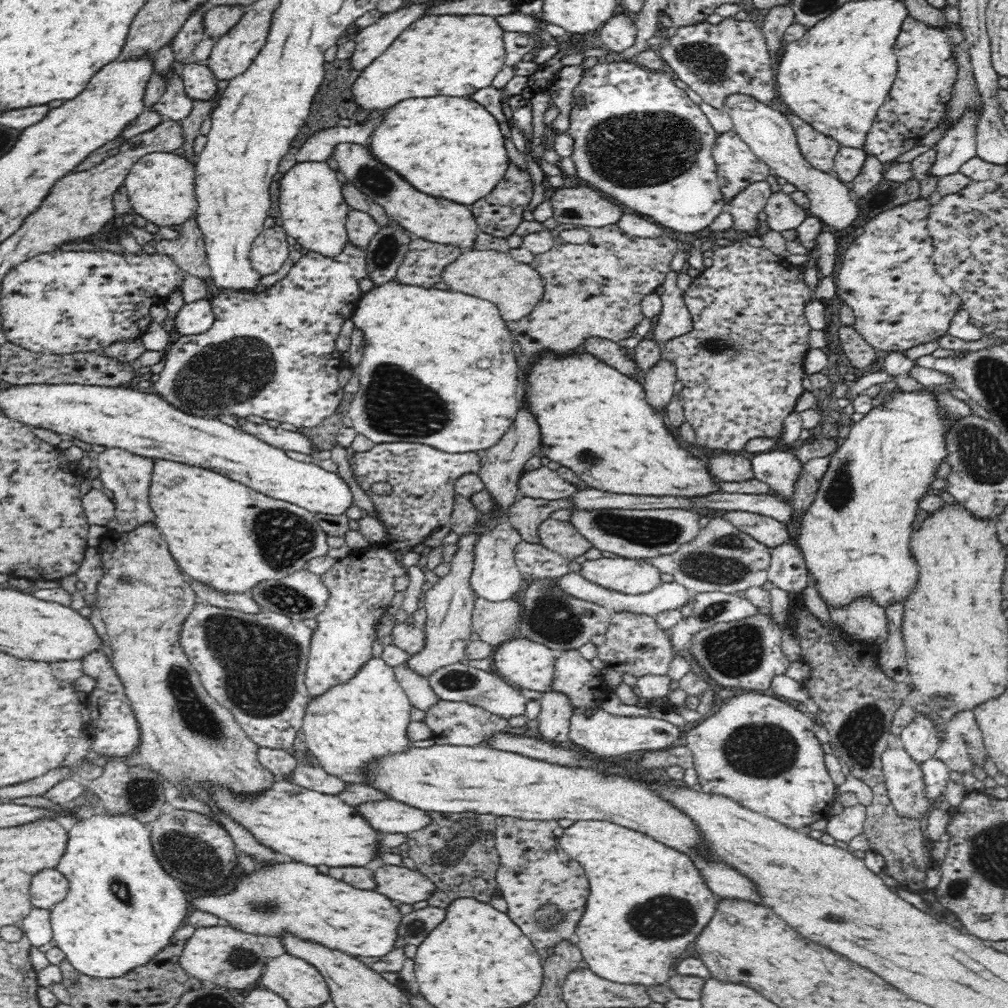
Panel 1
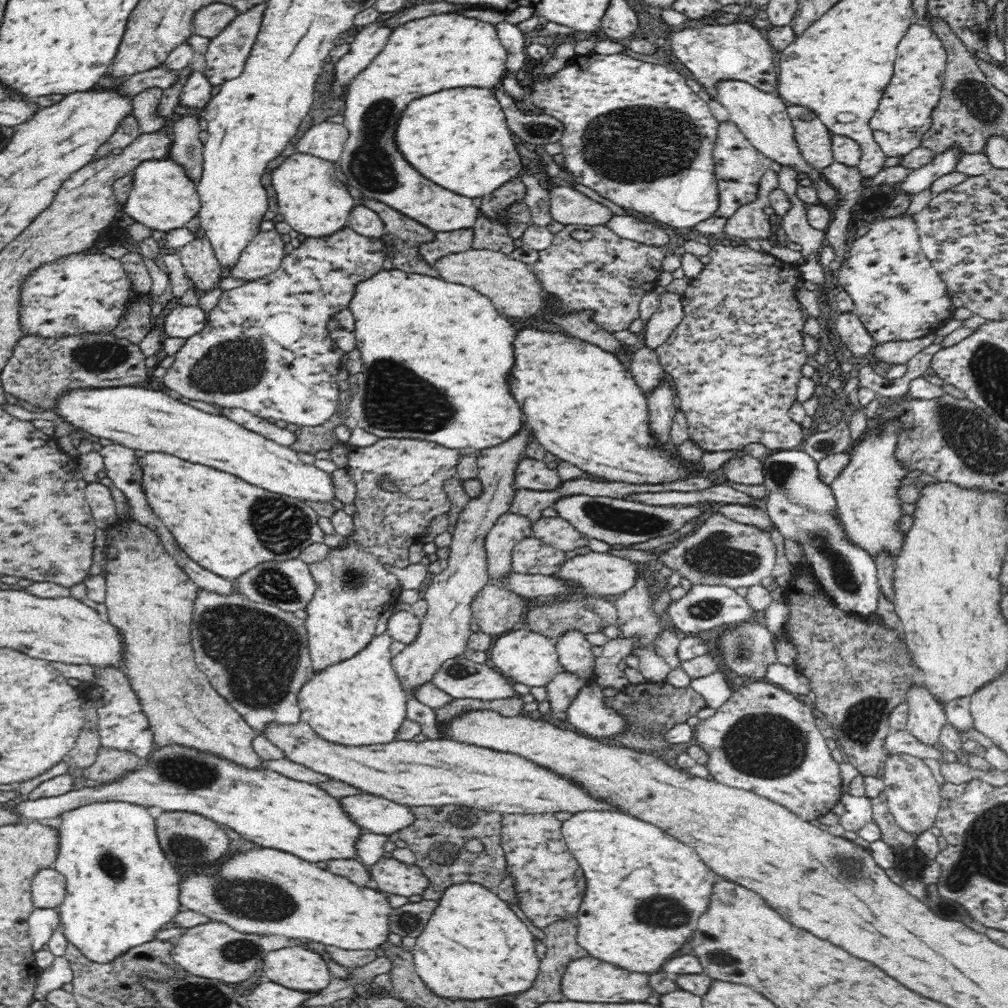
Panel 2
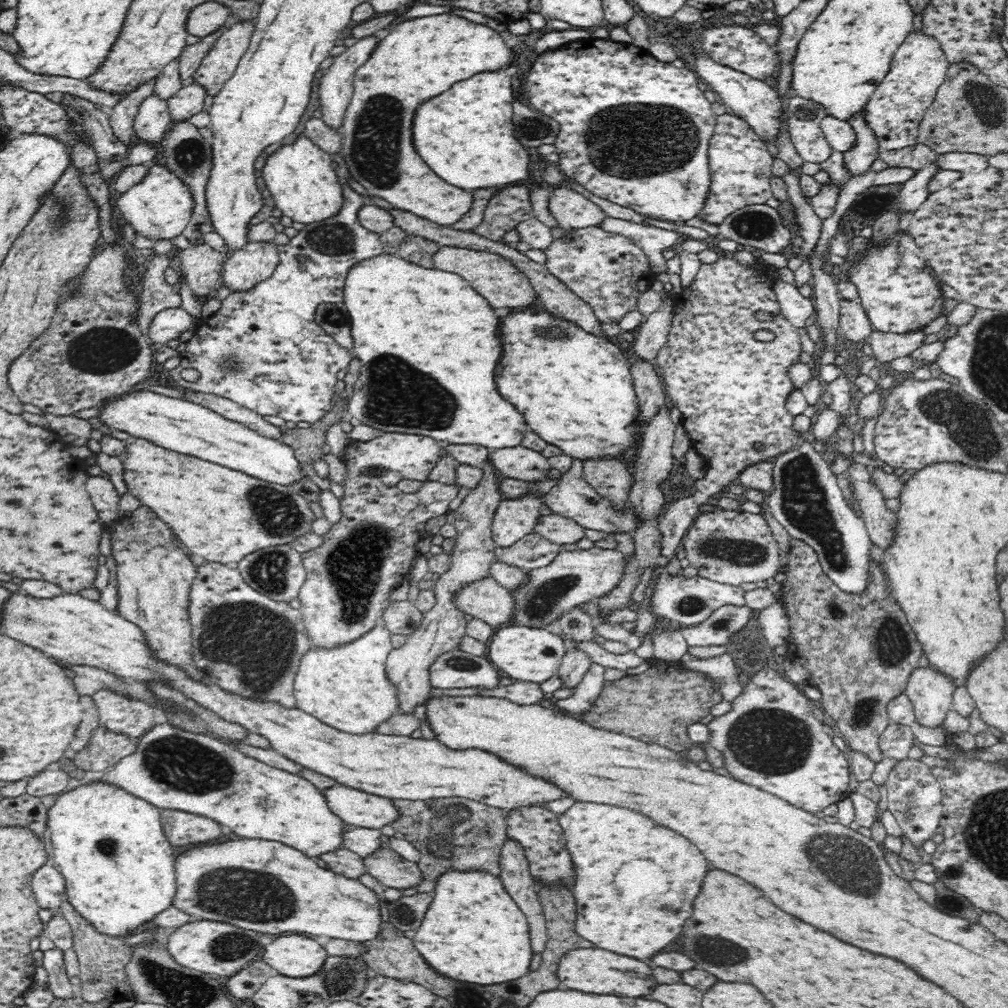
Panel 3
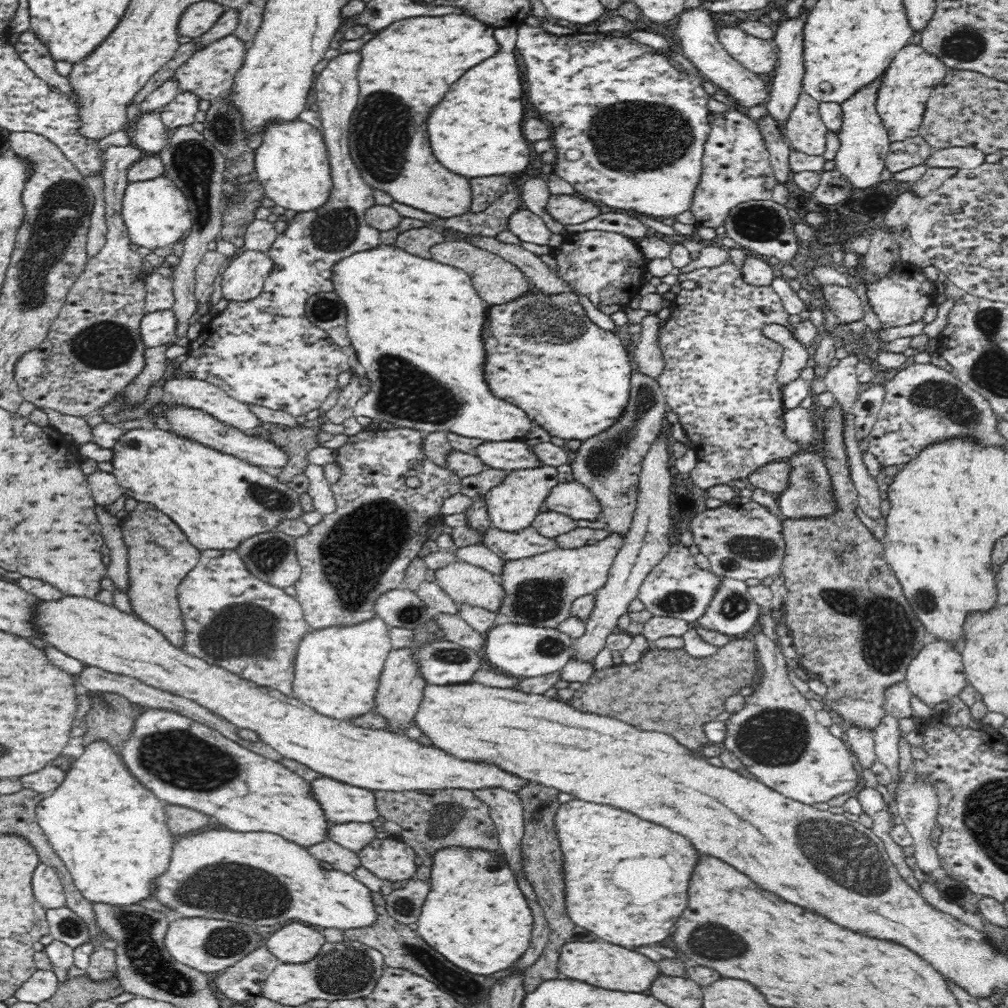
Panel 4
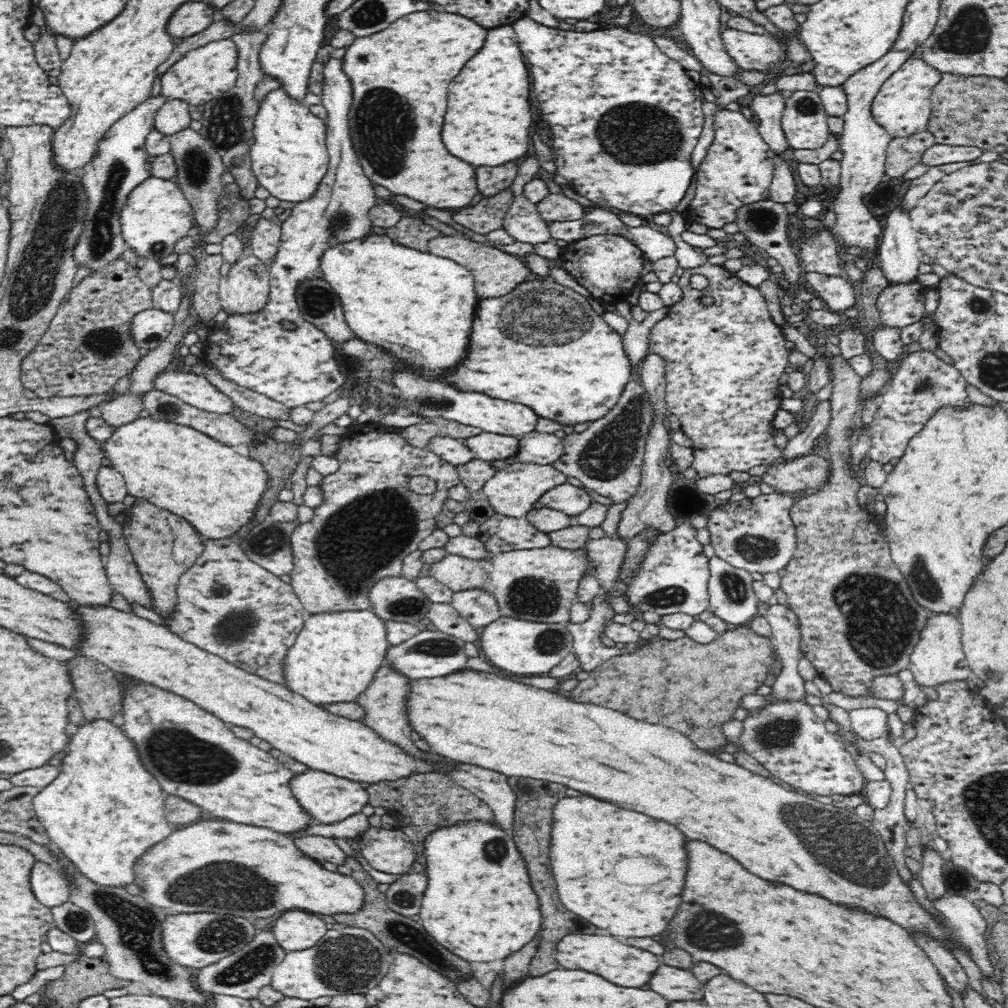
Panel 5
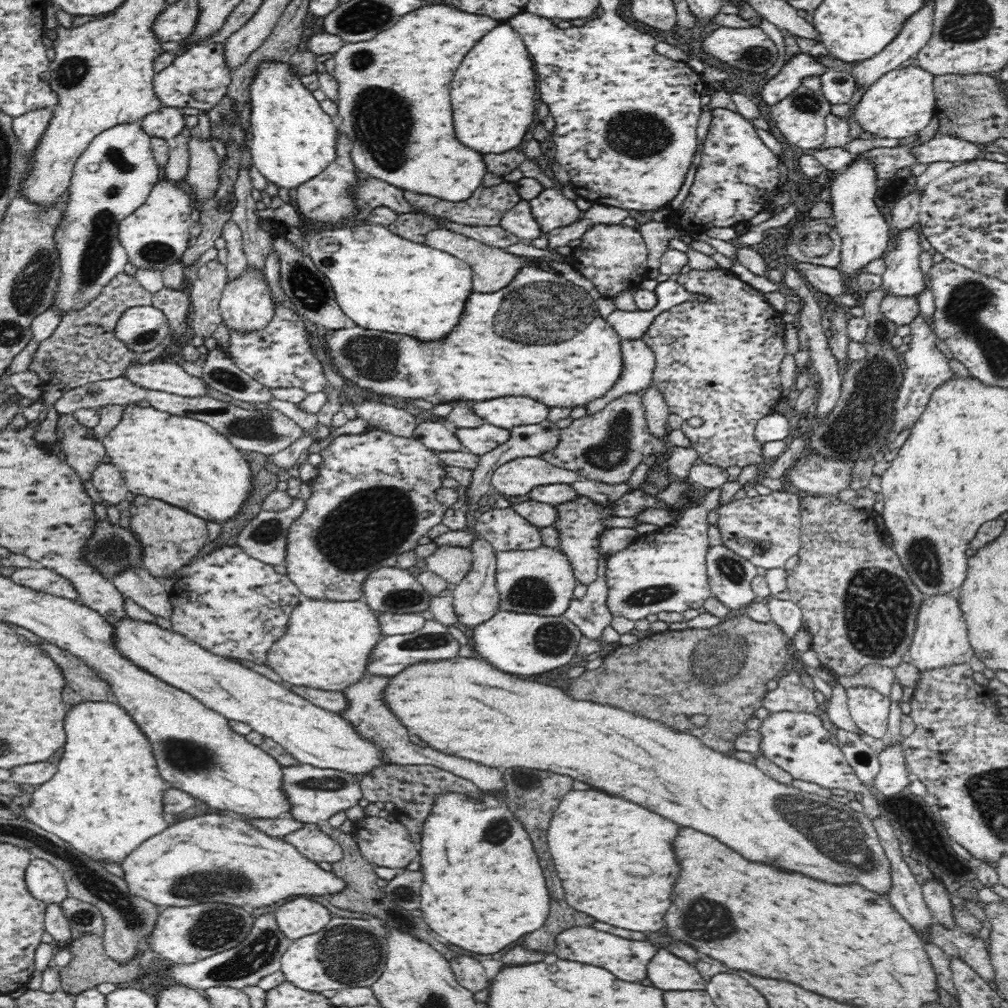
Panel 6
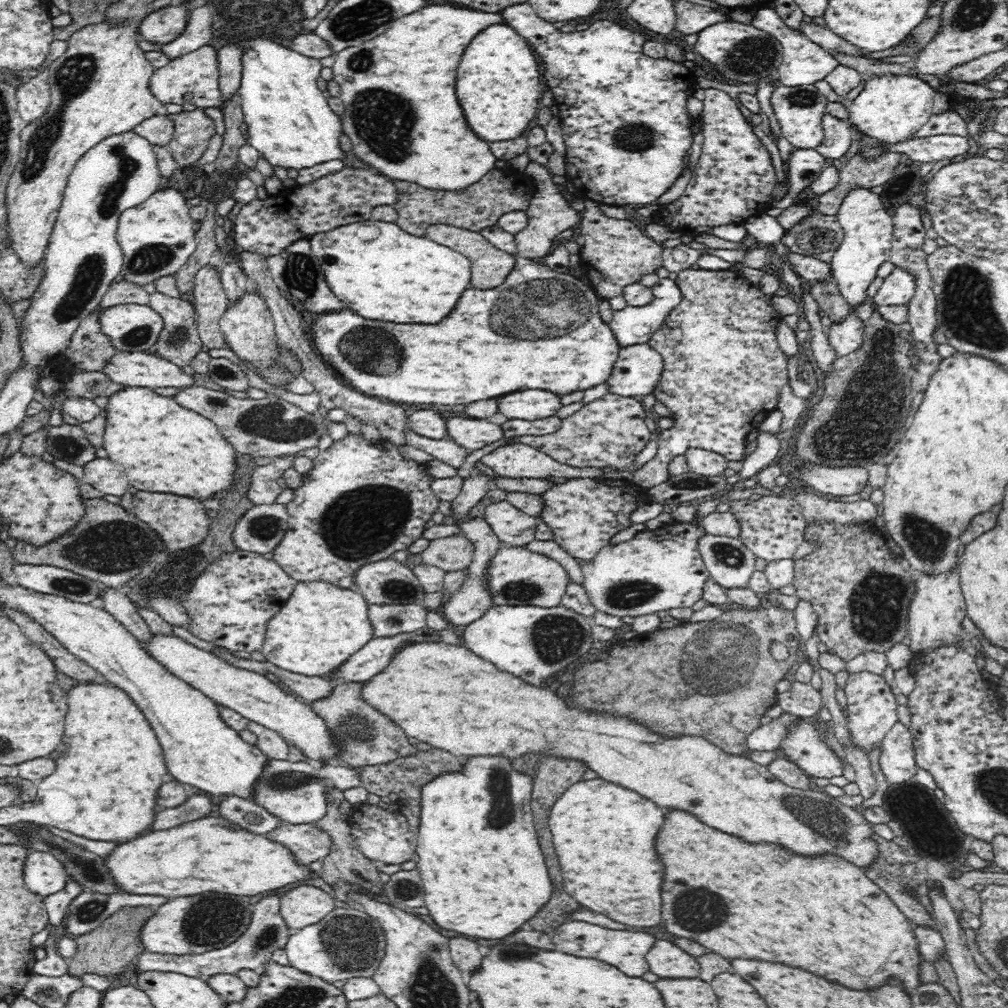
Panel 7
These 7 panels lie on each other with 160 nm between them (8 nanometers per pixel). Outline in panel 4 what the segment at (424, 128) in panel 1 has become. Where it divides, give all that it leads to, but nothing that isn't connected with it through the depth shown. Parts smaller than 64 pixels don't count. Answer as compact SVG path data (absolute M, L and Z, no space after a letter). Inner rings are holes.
M505 27L505 28L498 28L496 32L494 32L494 36L496 36L496 40L498 40L498 44L502 46L502 50L498 52L498 56L494 56L494 58L488 58L486 62L482 62L482 64L478 64L478 66L474 66L474 68L470 68L456 84L452 84L450 86L450 92L444 96L444 100L440 102L440 104L436 104L434 108L432 108L432 112L430 112L430 116L428 116L428 136L430 136L430 144L432 144L432 150L434 150L434 156L436 156L436 160L444 166L444 168L448 168L448 170L452 170L454 174L460 174L460 176L466 177L466 179L473 179L473 178L480 178L480 177L485 177L485 176L500 176L500 175L509 175L509 174L520 174L528 168L528 164L530 164L530 149L531 145L530 143L527 142L527 140L524 138L524 135L522 134L522 130L520 130L520 124L522 124L522 118L524 118L524 104L522 104L522 92L525 92L525 86L524 90L522 90L522 84L524 83L524 79L520 80L520 76L523 76L523 70L518 68L518 64L516 64L516 58L514 57L513 50L516 47L516 42L518 40L518 27ZM536 177L526 180L520 186L522 200L528 210L538 215L553 233L565 236L564 225L554 220L546 210L546 205L551 195L546 183L544 180Z

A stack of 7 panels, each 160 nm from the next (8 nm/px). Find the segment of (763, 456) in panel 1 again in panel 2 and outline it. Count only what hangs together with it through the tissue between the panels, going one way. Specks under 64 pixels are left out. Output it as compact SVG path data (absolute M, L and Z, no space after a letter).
M794 448L769 452L761 459L761 462L762 471L764 471L763 484L767 489L767 495L762 501L763 507L780 534L785 538L792 538L803 547L808 559L806 568L810 569L809 572L814 576L816 584L822 588L838 609L842 609L842 612L860 615L860 617L870 617L876 614L878 598L880 598L876 564L868 552L846 541L843 527L833 516L836 511L836 500L830 485L818 479L817 460L814 460L808 453Z

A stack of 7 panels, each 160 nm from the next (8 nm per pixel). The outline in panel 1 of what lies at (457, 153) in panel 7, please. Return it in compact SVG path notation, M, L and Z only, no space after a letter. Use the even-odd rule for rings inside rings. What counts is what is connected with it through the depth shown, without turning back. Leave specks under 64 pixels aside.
M424 16L354 82L352 92L364 110L384 112L406 98L468 96L490 86L504 66L504 30L492 16ZM341 142L334 148L333 157L338 163L337 168L346 176L346 182L352 183L366 196L380 204L390 220L409 234L413 234L413 238L452 245L462 251L474 249L479 231L474 215L467 205L422 194L418 189L412 188L406 180L402 180L396 172L388 170L386 165L376 161L367 145Z

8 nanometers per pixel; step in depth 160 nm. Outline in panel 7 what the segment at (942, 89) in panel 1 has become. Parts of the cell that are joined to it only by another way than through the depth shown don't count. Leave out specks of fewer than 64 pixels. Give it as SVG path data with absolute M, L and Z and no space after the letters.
M886 74L867 78L864 90L849 103L847 120L860 132L872 136L879 142L897 144L918 132L933 115L935 88L918 76Z

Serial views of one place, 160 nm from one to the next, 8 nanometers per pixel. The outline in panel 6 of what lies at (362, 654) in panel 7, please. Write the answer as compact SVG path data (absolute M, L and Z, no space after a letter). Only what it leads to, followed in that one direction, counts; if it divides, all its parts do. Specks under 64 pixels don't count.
M434 619L427 620L424 627L412 634L404 636L388 636L382 638L374 647L367 664L367 672L374 676L396 676L402 670L406 670L410 664L418 662L438 662L438 660L450 660L458 656L460 643L448 632L448 627L443 626Z

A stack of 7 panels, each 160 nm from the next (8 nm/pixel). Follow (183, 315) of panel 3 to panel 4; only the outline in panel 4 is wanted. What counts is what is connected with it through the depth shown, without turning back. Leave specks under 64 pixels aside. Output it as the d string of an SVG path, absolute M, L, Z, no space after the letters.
M172 309L146 313L141 320L140 332L147 347L178 344L187 347L186 336L177 336L177 318Z

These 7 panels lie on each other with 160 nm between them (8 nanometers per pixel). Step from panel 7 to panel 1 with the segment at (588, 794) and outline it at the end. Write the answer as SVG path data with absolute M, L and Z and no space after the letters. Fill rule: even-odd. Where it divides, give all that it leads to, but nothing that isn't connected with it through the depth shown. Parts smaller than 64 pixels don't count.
M598 820L573 822L570 827L565 828L559 841L564 852L584 866L590 880L586 912L574 934L574 941L584 957L584 968L603 980L614 980L618 984L666 984L672 966L684 954L686 946L698 938L717 912L716 904L720 903L716 895L706 887L690 858L678 850L658 844L648 836L642 836L640 832ZM670 902L686 902L692 906L668 906Z

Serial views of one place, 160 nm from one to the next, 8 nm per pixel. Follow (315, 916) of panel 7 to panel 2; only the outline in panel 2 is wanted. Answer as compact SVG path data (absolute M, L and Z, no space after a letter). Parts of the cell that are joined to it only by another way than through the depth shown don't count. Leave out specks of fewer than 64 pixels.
M305 946L267 951L262 966L266 981L305 994L320 994L333 980L326 961Z

